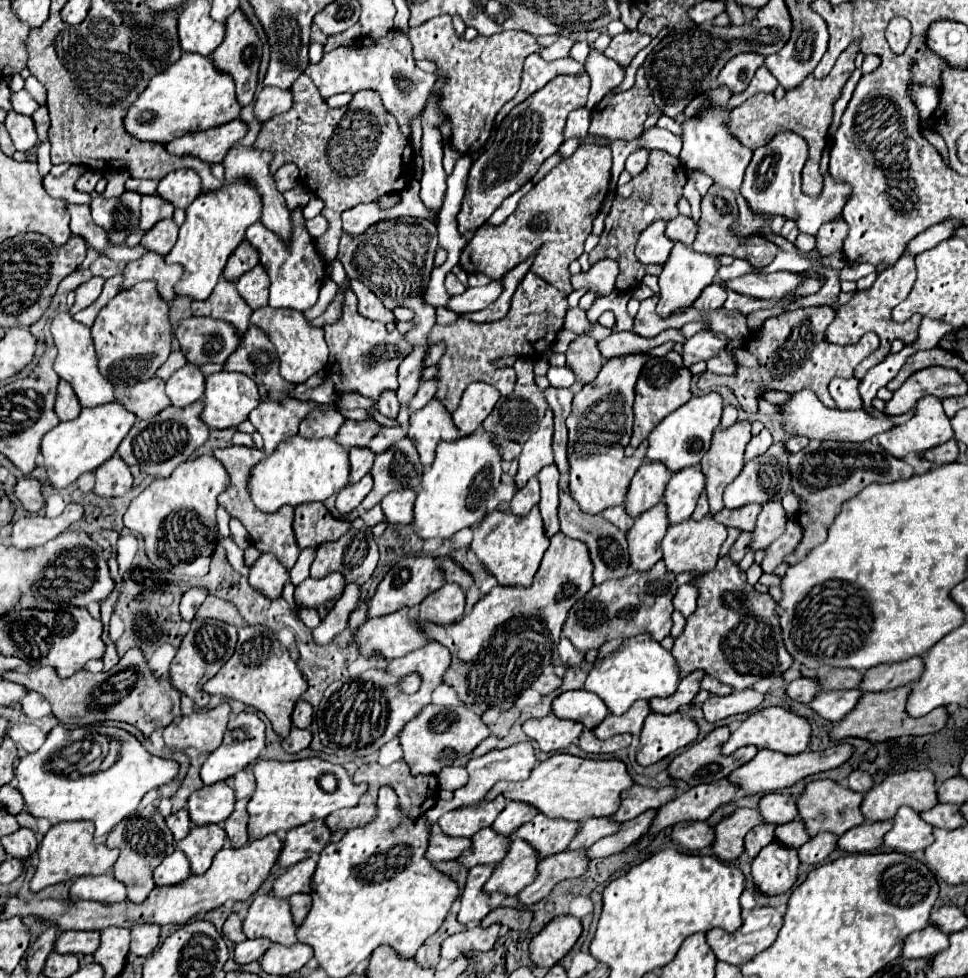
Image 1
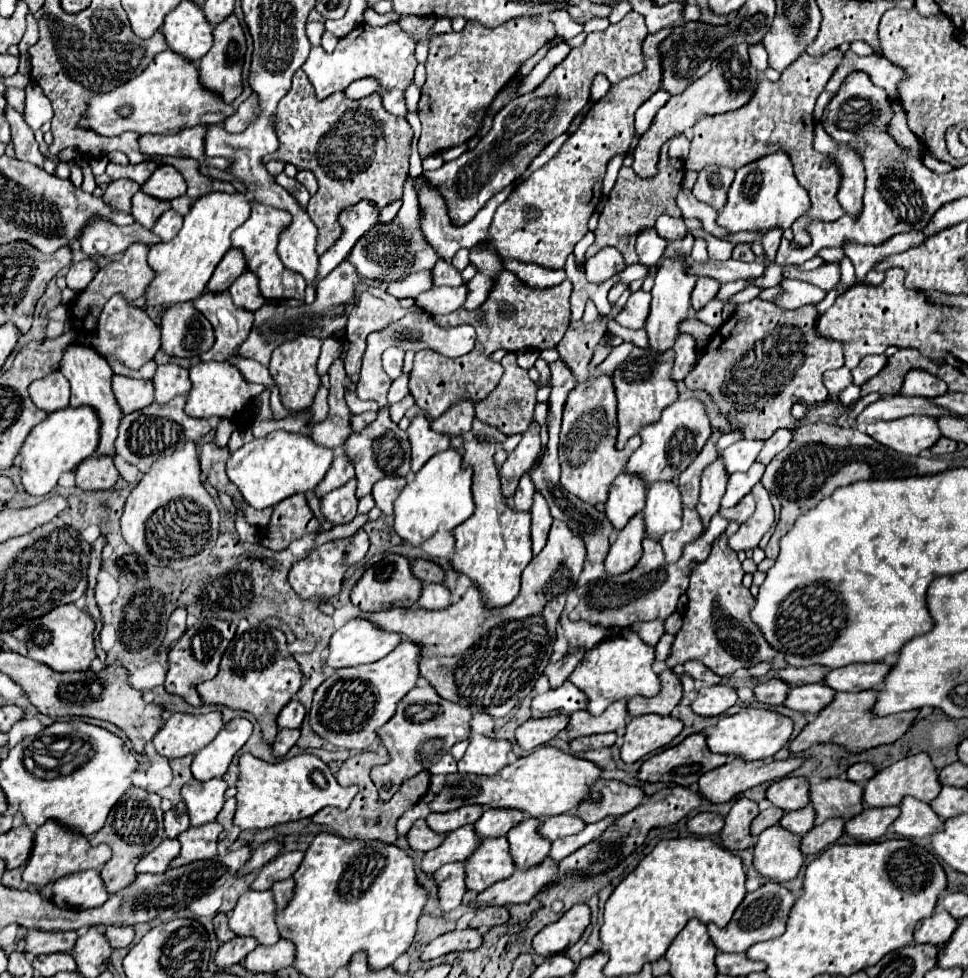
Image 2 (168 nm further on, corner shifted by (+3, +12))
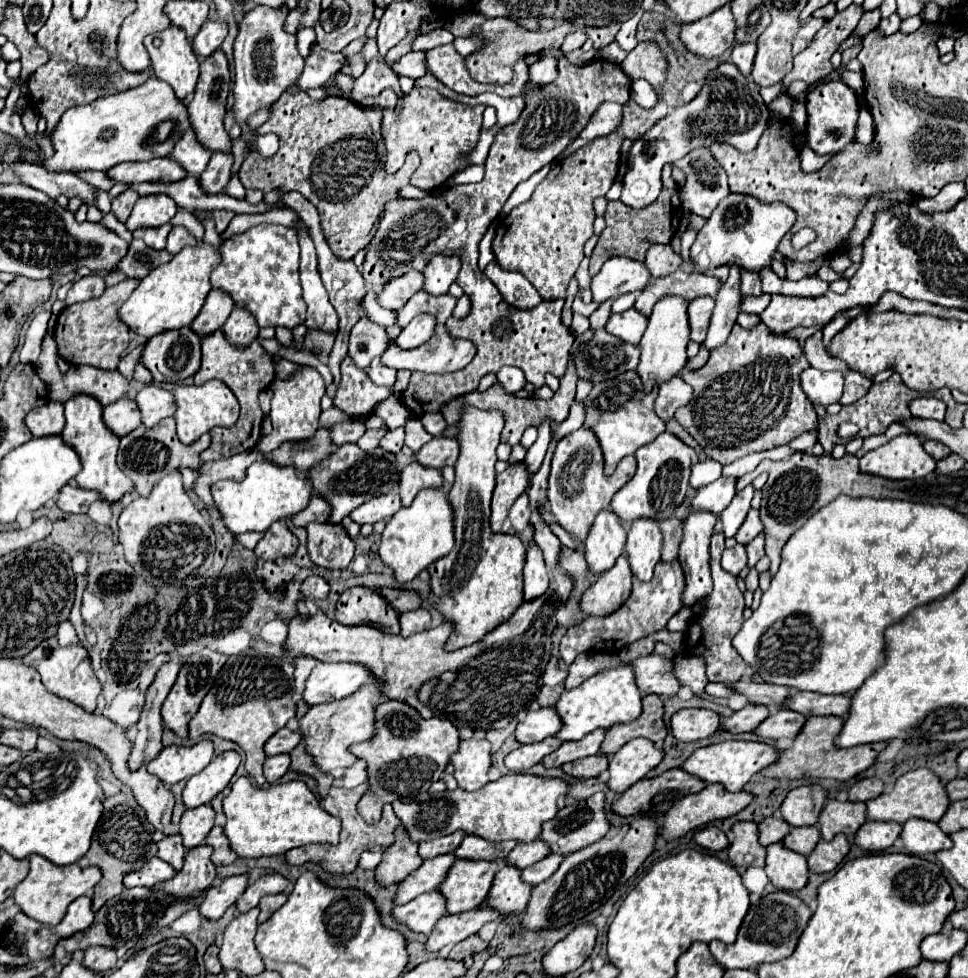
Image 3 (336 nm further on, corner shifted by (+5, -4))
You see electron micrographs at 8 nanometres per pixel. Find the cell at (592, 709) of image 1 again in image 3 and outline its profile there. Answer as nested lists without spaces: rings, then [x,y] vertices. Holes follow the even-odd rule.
[[[538,708],[538,710],[528,712],[524,722],[518,724],[514,736],[522,744],[532,744],[548,736],[556,736],[560,728],[562,728],[562,720],[556,708]]]

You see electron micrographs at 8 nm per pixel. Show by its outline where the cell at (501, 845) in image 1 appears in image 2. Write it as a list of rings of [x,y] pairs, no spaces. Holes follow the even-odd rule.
[[[466,824],[466,826],[450,832],[436,850],[426,852],[424,858],[422,858],[420,868],[422,868],[422,872],[432,874],[444,864],[464,862],[478,848],[478,844],[480,844],[478,834],[474,832],[474,828],[470,824]]]

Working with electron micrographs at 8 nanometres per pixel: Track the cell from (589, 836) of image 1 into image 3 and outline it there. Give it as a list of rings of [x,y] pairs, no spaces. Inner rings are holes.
[[[534,840],[534,842],[518,842],[516,848],[508,854],[508,860],[510,864],[518,866],[518,868],[528,868],[532,864],[536,864],[538,860],[546,858],[550,854],[550,846],[544,842],[544,840]]]

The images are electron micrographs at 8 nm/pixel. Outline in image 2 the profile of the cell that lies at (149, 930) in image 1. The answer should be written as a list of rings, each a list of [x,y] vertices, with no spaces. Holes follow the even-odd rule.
[[[114,926],[114,928],[106,928],[104,930],[106,938],[108,938],[108,944],[112,948],[124,948],[132,942],[134,938],[134,930],[132,928],[126,928],[126,926]]]

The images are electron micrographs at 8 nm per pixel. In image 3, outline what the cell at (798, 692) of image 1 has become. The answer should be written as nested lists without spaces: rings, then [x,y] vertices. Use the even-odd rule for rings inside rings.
[[[748,704],[746,708],[734,712],[730,718],[726,718],[722,722],[722,728],[730,730],[730,732],[750,732],[758,724],[762,724],[768,718],[768,714],[770,714],[770,710],[766,706],[762,706],[762,704]]]

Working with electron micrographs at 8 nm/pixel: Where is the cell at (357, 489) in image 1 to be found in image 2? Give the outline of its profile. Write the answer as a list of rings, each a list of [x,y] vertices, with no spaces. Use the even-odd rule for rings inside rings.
[[[352,478],[342,488],[336,488],[334,492],[322,496],[320,510],[328,522],[338,526],[338,524],[348,524],[354,520],[354,516],[358,514],[356,512],[358,500],[354,496],[354,490],[356,490],[356,480]]]

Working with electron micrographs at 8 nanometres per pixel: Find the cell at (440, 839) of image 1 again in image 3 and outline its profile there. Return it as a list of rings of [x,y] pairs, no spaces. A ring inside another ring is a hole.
[[[400,836],[392,846],[386,848],[382,862],[376,868],[376,880],[382,884],[402,882],[410,872],[420,868],[422,858],[418,854],[418,842],[408,836]]]

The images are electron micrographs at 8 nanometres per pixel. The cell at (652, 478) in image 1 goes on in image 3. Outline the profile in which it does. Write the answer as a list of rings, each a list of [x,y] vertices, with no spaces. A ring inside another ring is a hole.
[[[602,510],[584,540],[586,562],[594,574],[614,566],[616,558],[624,552],[628,530],[612,510]]]

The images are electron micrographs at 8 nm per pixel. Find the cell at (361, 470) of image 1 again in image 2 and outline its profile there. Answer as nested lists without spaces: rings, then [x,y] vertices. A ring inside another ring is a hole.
[[[340,454],[338,458],[334,458],[334,464],[330,466],[330,472],[326,472],[322,484],[318,484],[318,488],[314,488],[314,494],[324,496],[324,494],[344,486],[352,478],[354,478],[354,466],[346,460],[344,454]]]

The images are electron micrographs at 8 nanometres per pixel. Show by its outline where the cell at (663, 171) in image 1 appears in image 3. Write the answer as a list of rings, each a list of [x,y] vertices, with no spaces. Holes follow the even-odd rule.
[[[666,164],[664,170],[662,170],[662,192],[656,198],[656,202],[652,202],[650,206],[640,208],[640,210],[630,208],[620,200],[612,200],[608,204],[608,210],[604,214],[606,228],[600,234],[600,240],[598,240],[598,244],[596,244],[596,248],[594,248],[592,256],[590,256],[590,276],[596,276],[598,270],[602,268],[602,264],[608,258],[614,258],[614,256],[626,256],[626,258],[632,258],[632,260],[644,260],[646,250],[652,244],[656,244],[656,242],[668,244],[672,240],[672,236],[678,230],[680,218],[682,218],[682,204],[680,204],[680,198],[678,198],[678,184],[672,178],[672,166]]]

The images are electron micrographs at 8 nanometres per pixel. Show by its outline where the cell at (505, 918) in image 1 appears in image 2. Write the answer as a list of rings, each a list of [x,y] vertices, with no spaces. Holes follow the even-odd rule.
[[[496,906],[496,908],[480,908],[476,910],[476,916],[470,920],[470,928],[482,928],[482,926],[498,926],[498,924],[506,924],[508,920],[508,910],[502,908],[502,906]]]

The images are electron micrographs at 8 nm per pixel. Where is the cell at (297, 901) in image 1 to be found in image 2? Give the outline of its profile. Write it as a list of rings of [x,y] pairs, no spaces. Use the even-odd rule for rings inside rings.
[[[286,878],[286,880],[282,880],[282,882],[272,884],[272,892],[274,892],[276,908],[282,910],[282,908],[288,904],[288,900],[292,898],[292,894],[294,894],[294,880],[292,880],[292,878]]]

